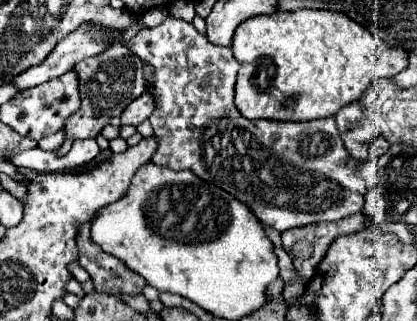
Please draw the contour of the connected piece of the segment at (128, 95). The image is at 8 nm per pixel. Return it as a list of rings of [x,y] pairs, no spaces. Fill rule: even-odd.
[[[124,43],[110,45],[104,53],[80,61],[76,67],[80,77],[80,97],[82,107],[64,125],[64,143],[58,155],[64,155],[76,139],[90,139],[100,135],[100,131],[110,123],[112,117],[120,117],[128,103],[146,91],[146,79],[142,75],[142,61]]]

